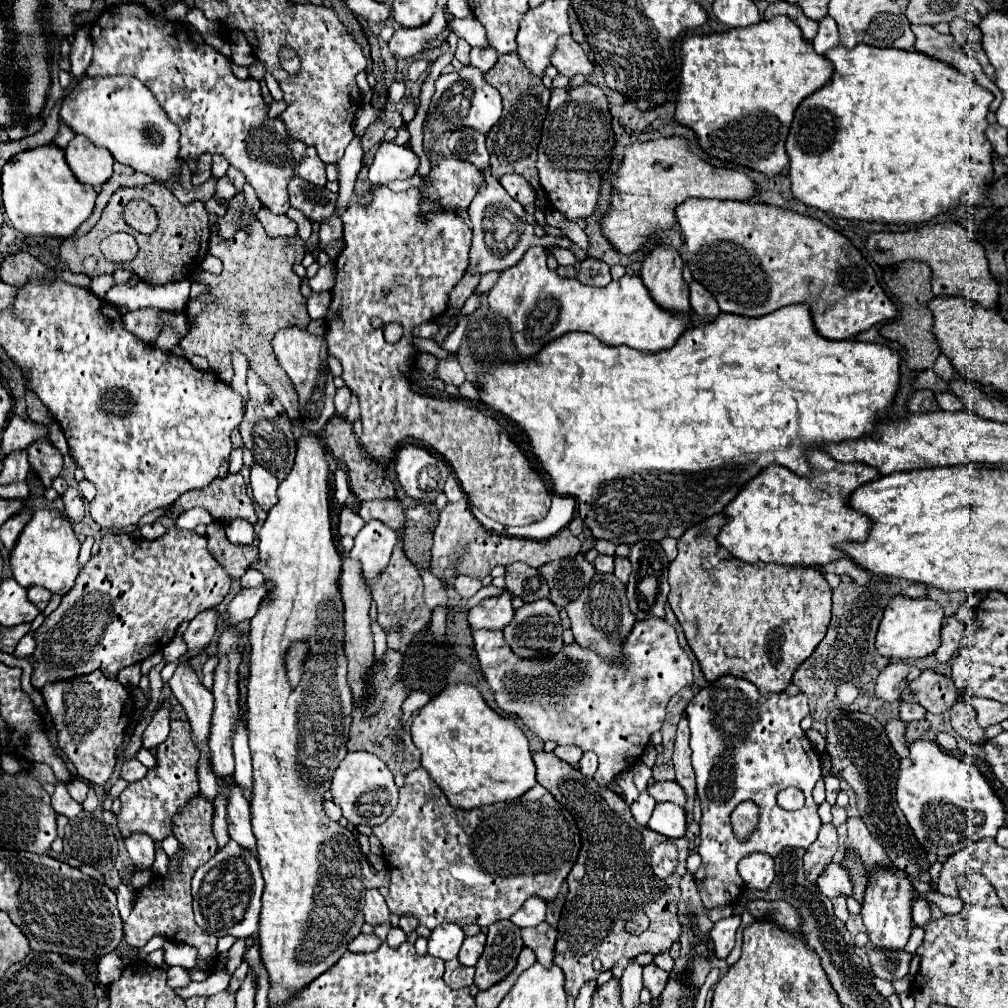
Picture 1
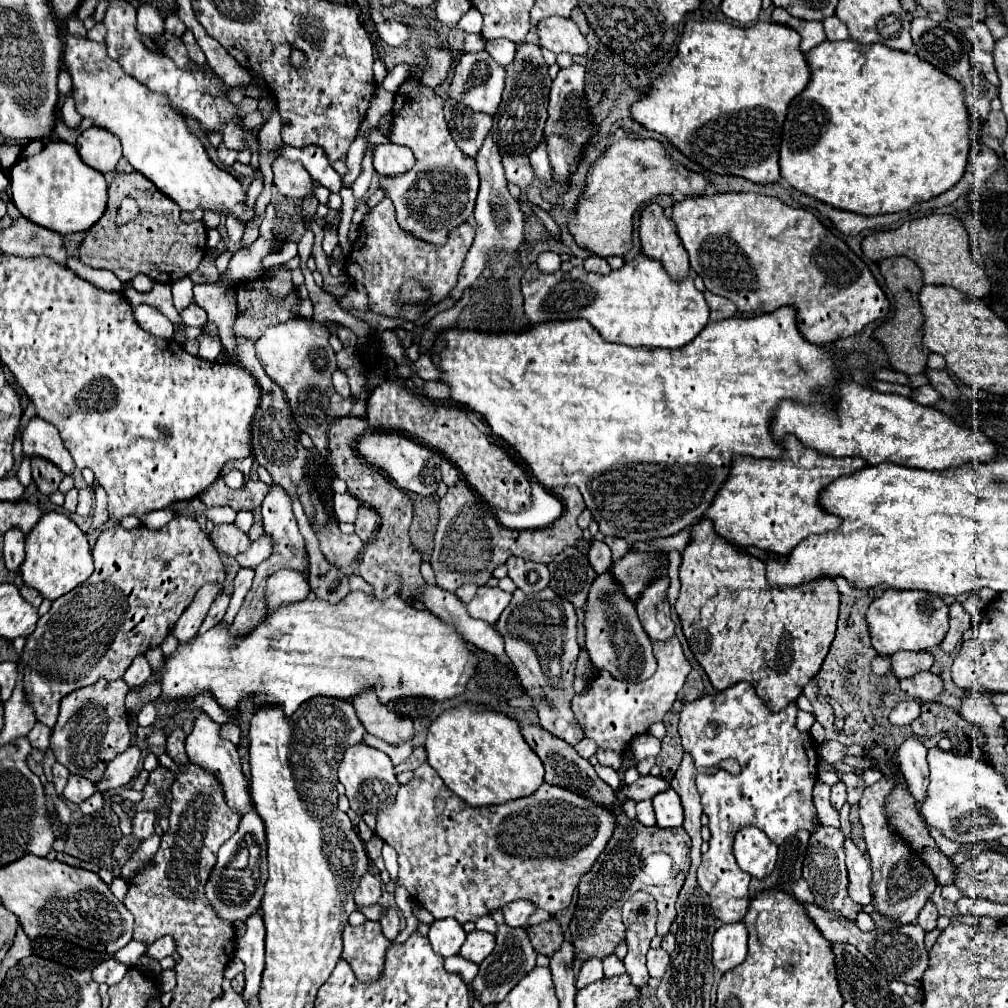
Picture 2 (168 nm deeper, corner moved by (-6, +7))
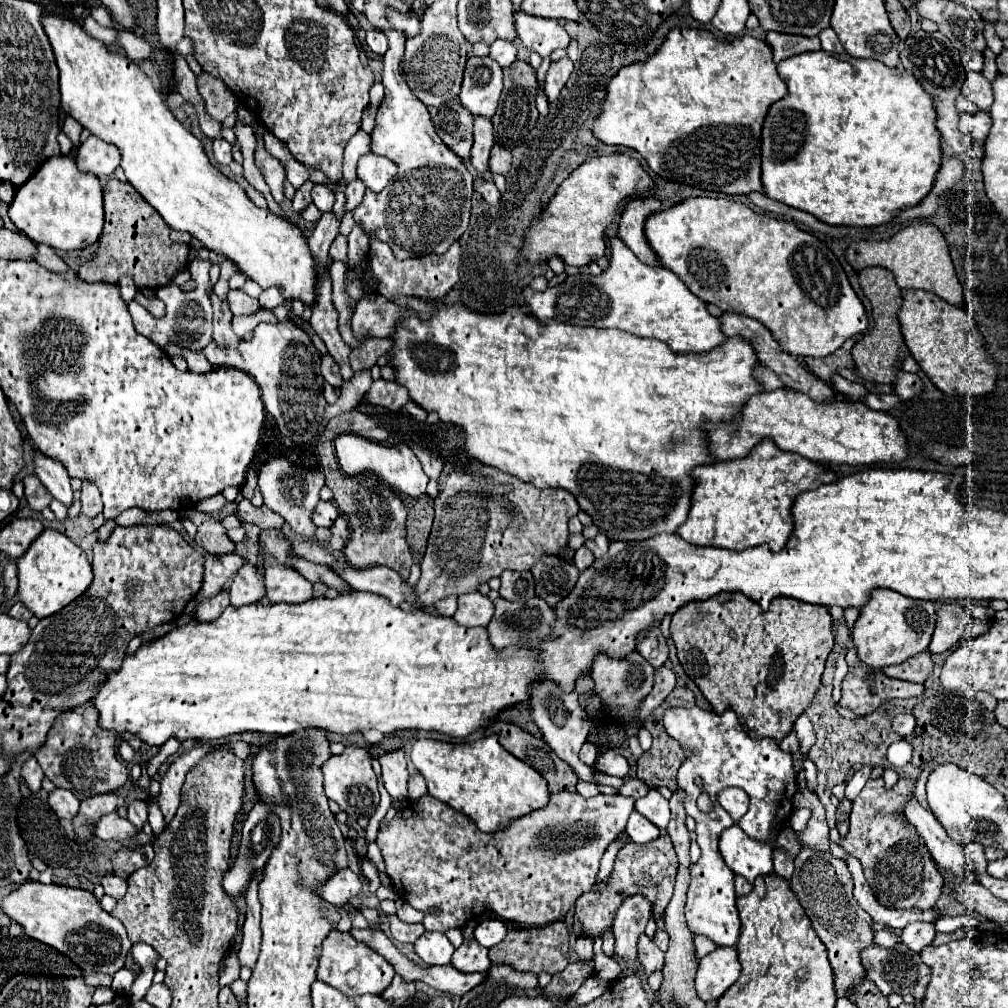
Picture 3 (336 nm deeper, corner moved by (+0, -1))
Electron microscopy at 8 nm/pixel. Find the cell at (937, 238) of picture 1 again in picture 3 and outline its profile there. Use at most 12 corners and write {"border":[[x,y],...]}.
{"border":[[912,223],[888,241],[854,241],[856,271],[880,265],[898,287],[960,305],[946,239]]}

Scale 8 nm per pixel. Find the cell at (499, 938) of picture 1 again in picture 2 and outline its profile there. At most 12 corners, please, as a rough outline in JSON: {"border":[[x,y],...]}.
{"border":[[506,925],[470,985],[482,1005],[502,1001],[528,971],[536,951],[526,929]]}

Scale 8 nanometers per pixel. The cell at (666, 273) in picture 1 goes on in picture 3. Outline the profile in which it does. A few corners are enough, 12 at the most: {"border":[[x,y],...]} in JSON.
{"border":[[652,195],[632,199],[620,217],[618,237],[632,253],[658,265],[646,245],[644,221],[660,211]]}

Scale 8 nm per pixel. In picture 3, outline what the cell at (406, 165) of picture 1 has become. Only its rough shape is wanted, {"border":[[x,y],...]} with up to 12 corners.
{"border":[[368,153],[358,161],[358,179],[380,193],[396,165]]}

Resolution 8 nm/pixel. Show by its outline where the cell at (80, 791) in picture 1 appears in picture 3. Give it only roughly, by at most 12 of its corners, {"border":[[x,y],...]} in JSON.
{"border":[[54,789],[50,809],[58,817],[72,819],[80,801],[74,793]]}

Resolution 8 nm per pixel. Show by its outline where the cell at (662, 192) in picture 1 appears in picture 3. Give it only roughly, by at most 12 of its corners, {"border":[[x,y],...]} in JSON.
{"border":[[624,153],[588,159],[524,235],[524,257],[606,253],[624,197],[654,183]]}

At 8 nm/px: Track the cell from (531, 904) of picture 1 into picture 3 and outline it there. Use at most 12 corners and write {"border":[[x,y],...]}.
{"border":[[500,919],[482,921],[474,939],[490,949],[506,935]]}

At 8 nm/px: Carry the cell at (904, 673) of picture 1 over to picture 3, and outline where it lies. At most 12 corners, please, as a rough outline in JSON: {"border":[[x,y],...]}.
{"border":[[922,651],[900,665],[884,667],[892,679],[924,683],[932,675],[932,655]]}

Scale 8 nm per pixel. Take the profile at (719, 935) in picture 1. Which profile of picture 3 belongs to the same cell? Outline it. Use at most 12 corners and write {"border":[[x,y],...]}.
{"border":[[734,949],[700,959],[696,991],[718,1001],[740,977]]}

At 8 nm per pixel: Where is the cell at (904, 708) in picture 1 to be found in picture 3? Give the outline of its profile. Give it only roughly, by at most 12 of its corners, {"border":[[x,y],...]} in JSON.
{"border":[[898,715],[892,721],[893,730],[902,737],[916,727],[912,715]]}

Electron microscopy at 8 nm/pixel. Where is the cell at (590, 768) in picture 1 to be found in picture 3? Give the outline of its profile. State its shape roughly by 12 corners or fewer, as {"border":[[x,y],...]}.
{"border":[[614,749],[604,751],[596,767],[614,777],[626,777],[630,763]]}

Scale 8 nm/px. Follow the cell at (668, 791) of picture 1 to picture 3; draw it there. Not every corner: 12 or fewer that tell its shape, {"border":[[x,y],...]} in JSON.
{"border":[[426,795],[378,831],[426,931],[542,927],[594,885],[634,799],[552,795],[482,833]]}

